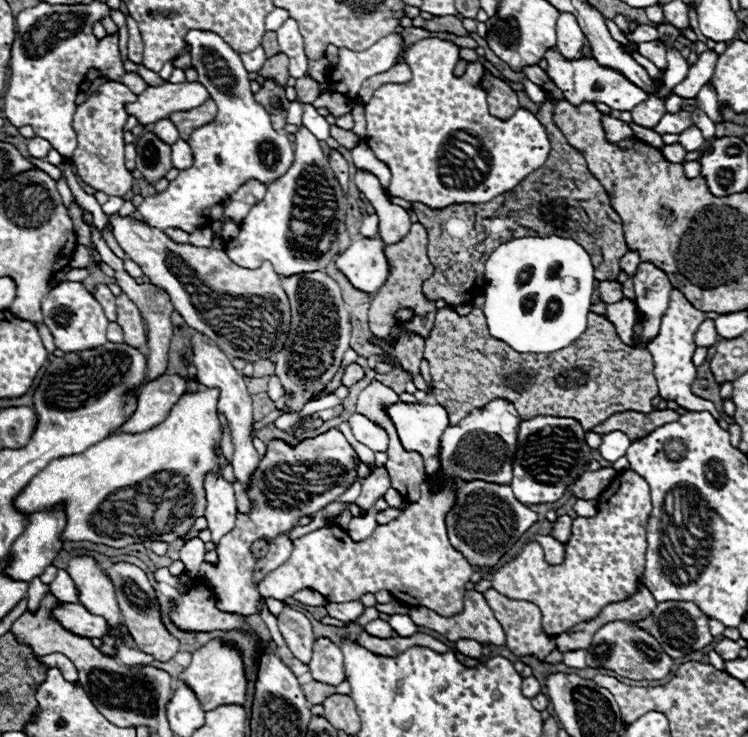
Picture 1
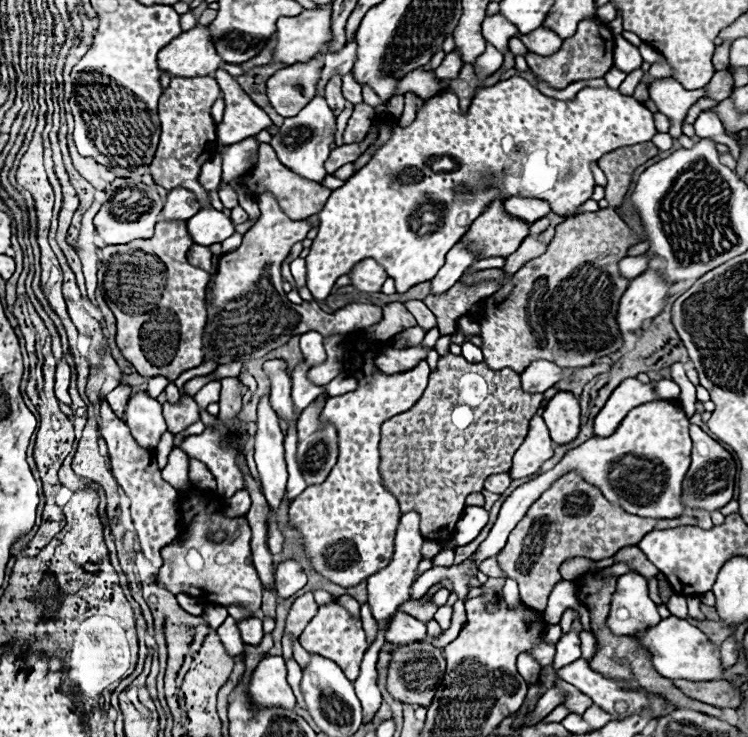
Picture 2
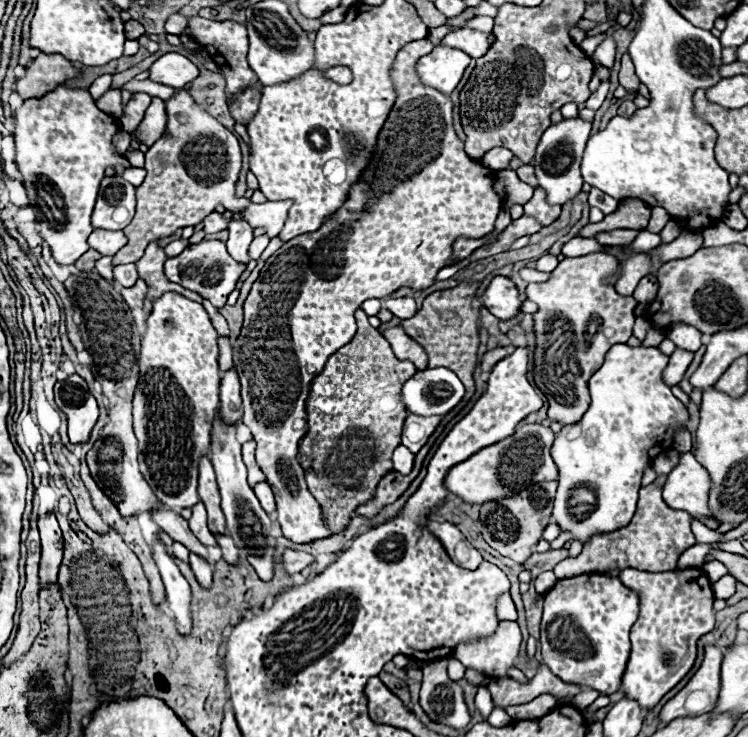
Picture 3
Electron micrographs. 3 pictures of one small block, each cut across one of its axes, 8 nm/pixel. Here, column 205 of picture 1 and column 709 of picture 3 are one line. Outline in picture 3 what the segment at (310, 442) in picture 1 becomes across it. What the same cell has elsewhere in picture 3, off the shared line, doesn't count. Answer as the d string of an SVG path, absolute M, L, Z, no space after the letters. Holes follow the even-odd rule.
M708 562L706 566L704 566L704 574L708 576L708 580L714 584L720 576L724 576L724 574L728 574L728 570L726 570L726 566L724 564L720 564L720 562Z

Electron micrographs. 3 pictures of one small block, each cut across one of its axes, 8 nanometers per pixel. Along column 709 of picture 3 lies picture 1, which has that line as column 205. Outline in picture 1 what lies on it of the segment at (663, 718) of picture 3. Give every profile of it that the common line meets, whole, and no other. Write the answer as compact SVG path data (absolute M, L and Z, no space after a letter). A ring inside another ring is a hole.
M212 640L206 646L202 646L198 652L194 652L190 666L178 676L178 680L184 682L188 688L192 688L204 712L224 704L242 706L246 702L246 674L244 674L240 652L222 646L220 640Z

